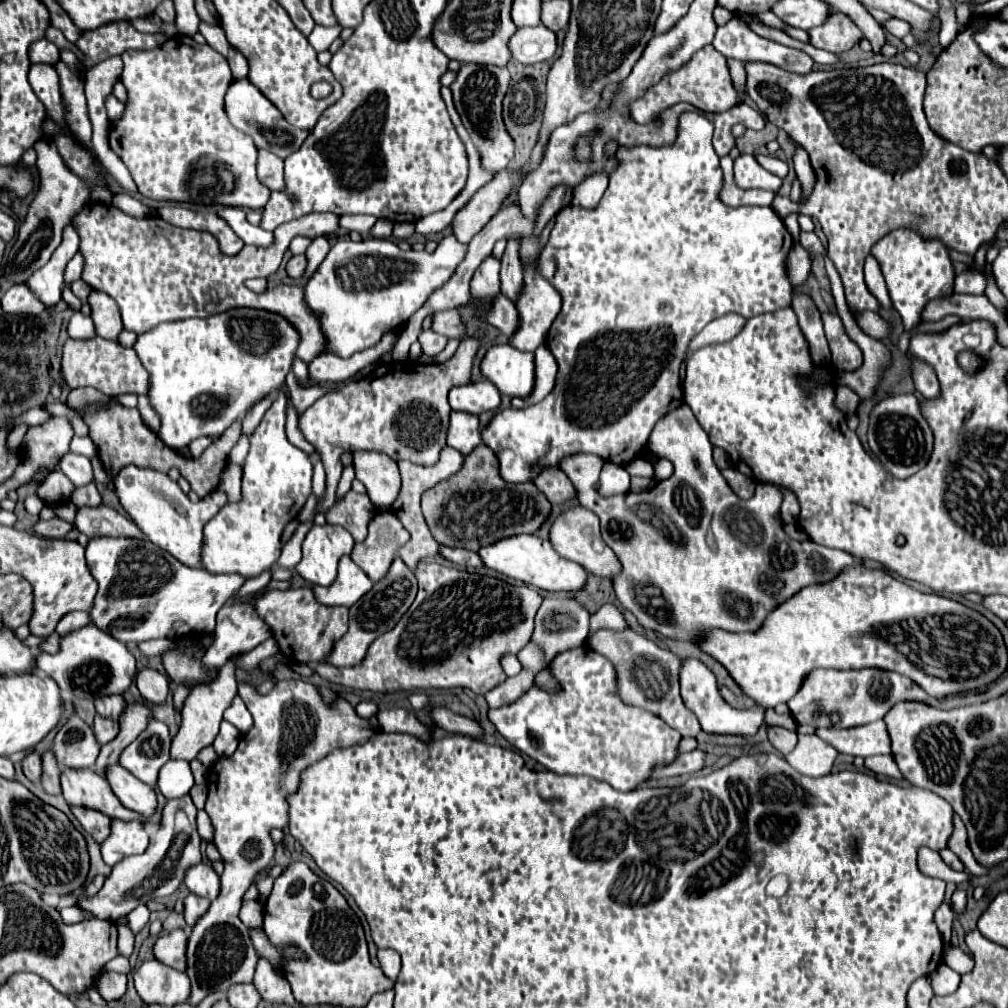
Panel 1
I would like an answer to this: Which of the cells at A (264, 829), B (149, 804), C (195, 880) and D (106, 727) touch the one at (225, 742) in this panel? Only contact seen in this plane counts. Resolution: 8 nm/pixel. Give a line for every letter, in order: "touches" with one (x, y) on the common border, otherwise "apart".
A: touches (234, 751)
B: apart
C: apart
D: apart

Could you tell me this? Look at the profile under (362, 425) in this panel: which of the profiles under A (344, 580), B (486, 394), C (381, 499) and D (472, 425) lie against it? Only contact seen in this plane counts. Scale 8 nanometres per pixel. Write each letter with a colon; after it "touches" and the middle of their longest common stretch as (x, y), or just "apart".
A: apart
B: touches (450, 390)
C: touches (377, 451)
D: touches (448, 428)

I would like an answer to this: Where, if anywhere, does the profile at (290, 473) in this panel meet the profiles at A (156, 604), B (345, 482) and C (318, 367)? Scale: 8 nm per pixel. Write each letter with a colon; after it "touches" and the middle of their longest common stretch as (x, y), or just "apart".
A: touches (224, 573)
B: apart
C: apart

